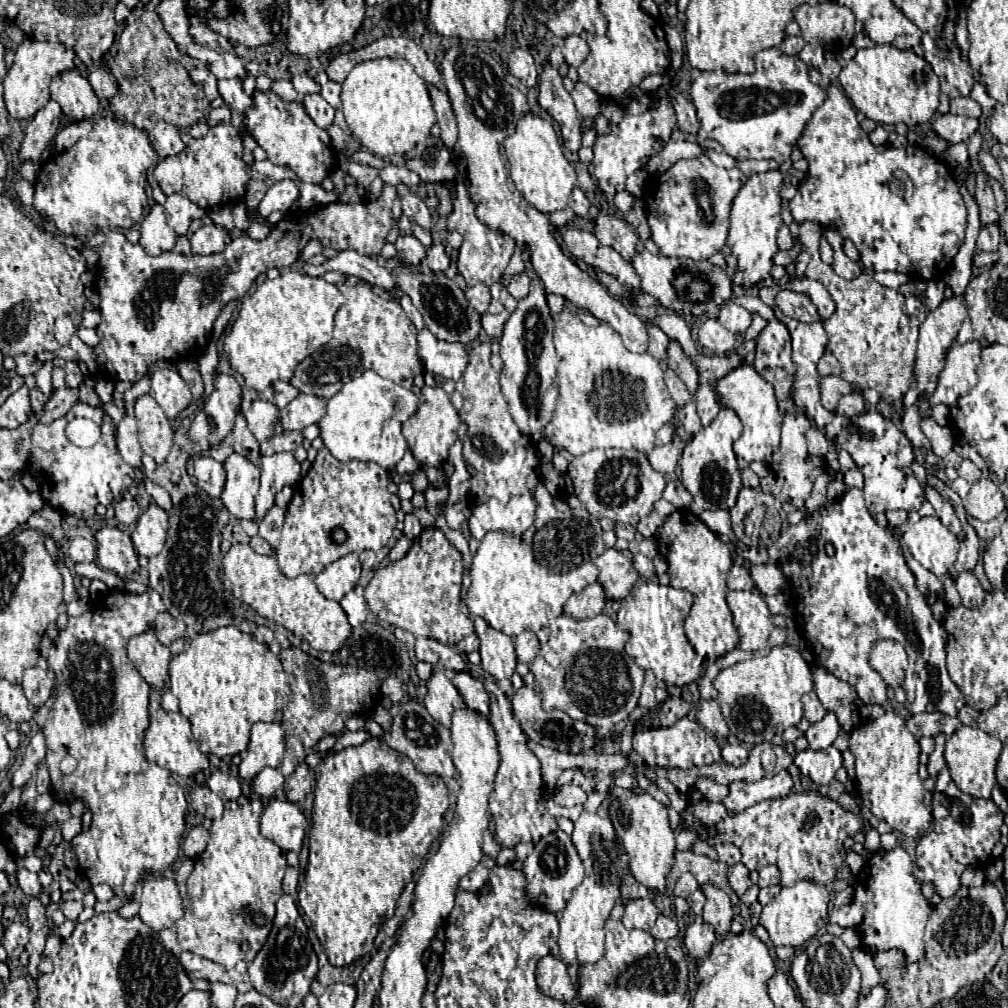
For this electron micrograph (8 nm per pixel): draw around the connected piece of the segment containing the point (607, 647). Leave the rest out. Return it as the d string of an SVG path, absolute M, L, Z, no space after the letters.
M567 615L555 617L555 621L549 623L551 635L545 645L541 645L539 655L531 663L531 673L535 675L535 691L539 693L543 701L543 709L559 709L565 711L571 719L585 721L587 725L607 731L623 721L627 721L629 713L637 707L639 691L643 685L643 671L637 665L631 665L625 655L625 643L627 643L627 631L619 629L611 617L597 615L591 619L573 619Z

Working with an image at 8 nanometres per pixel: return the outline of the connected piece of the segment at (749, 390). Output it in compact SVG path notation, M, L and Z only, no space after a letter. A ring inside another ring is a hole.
M741 365L733 369L729 375L717 381L717 393L721 403L735 409L743 423L743 435L735 441L733 449L739 459L751 461L767 461L775 449L779 449L779 435L781 435L781 413L777 409L777 399L773 393L773 385L767 383L753 365Z

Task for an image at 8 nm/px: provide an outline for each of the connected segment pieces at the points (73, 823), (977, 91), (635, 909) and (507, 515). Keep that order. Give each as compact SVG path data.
M69 817L63 825L61 825L61 833L65 841L71 841L77 833L81 833L81 819L77 817Z
M975 83L975 85L973 85L973 89L971 89L971 97L983 107L983 111L991 111L991 109L995 107L995 103L997 103L997 101L985 91L985 87L983 87L981 83Z
M635 899L635 901L627 903L625 915L621 921L627 929L645 929L647 931L655 923L657 915L659 915L659 911L651 899Z
M533 495L511 497L507 505L501 505L495 497L491 497L487 503L473 509L469 517L469 531L479 541L487 531L507 531L511 535L521 535L533 525L535 509L537 505Z

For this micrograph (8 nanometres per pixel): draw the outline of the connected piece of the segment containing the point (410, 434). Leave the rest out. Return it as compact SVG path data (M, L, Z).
M425 385L421 389L419 407L417 411L403 423L403 437L409 443L409 449L413 457L427 467L441 467L447 461L449 447L457 441L457 429L459 429L459 415L455 407L449 401L449 395L443 391L441 385Z

